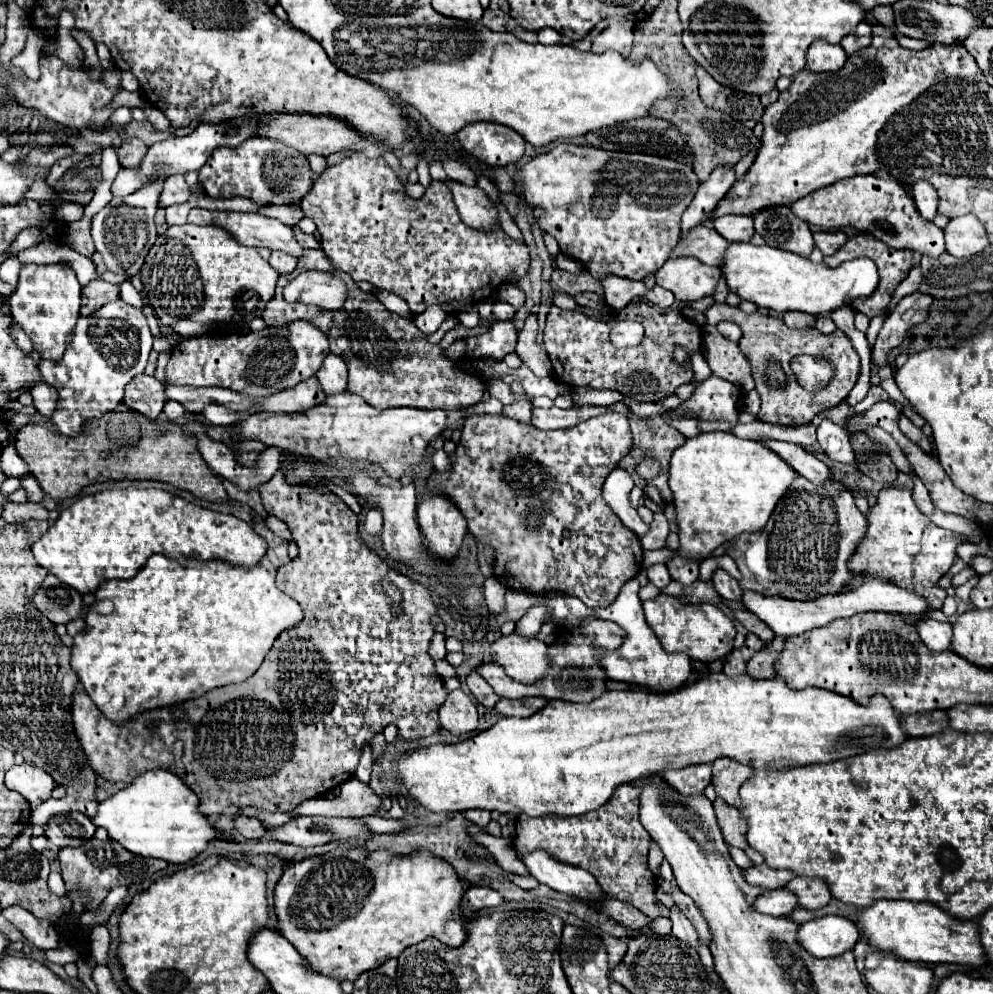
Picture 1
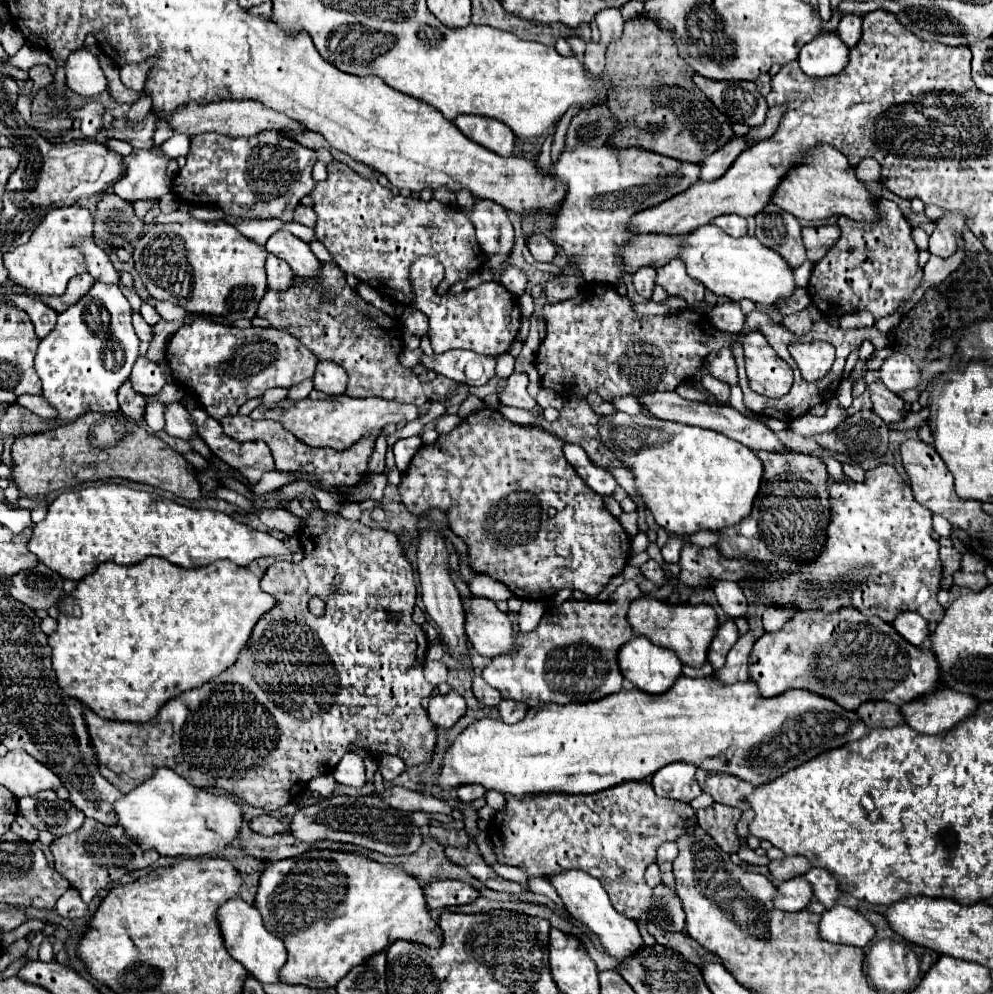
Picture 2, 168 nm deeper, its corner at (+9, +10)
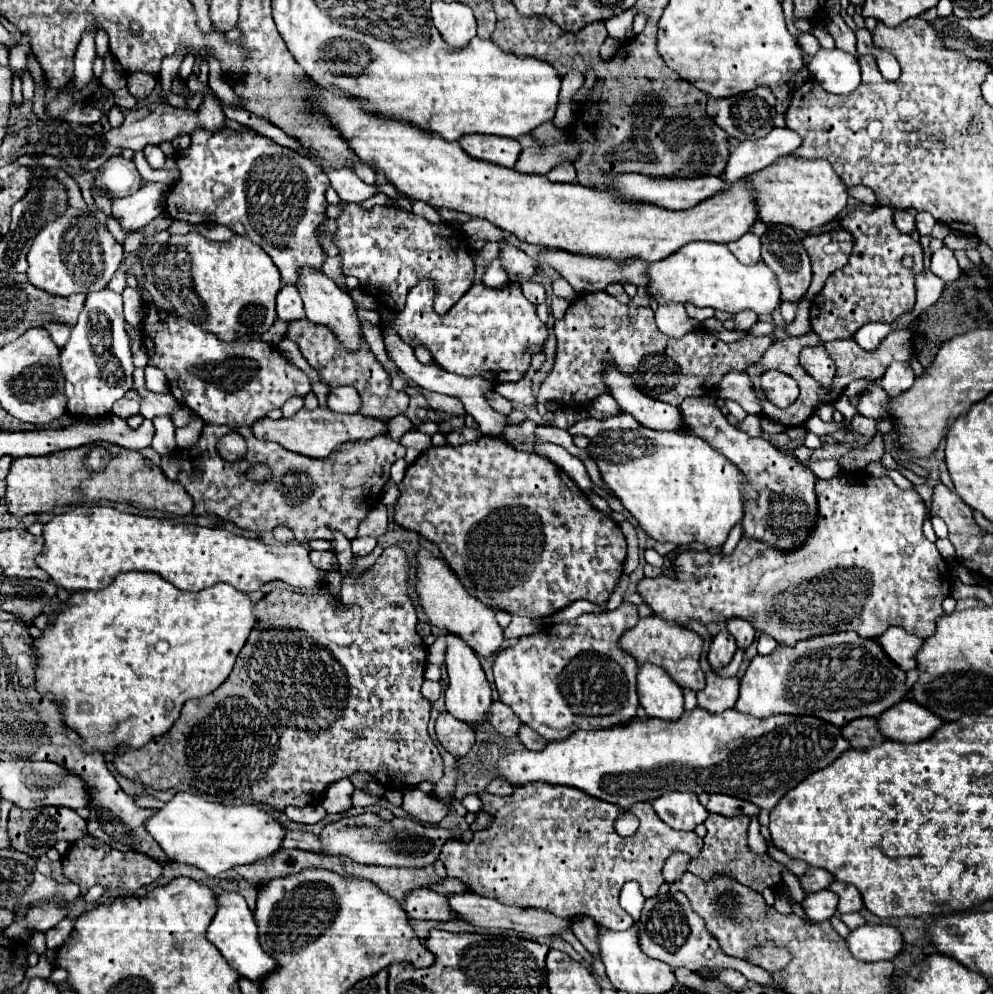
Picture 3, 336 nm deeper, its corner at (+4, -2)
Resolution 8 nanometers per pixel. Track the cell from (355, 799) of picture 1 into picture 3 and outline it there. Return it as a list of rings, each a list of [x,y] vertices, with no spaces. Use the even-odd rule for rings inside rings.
[[[411,788],[407,790],[407,794],[403,796],[403,810],[415,818],[417,822],[423,824],[435,824],[441,822],[449,812],[449,806],[443,804],[441,800],[421,792],[419,788]]]

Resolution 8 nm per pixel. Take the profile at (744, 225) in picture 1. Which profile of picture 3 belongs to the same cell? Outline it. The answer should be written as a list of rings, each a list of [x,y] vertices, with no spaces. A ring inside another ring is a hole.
[[[747,232],[737,242],[731,242],[727,246],[737,256],[737,260],[743,262],[743,264],[755,264],[755,262],[761,260],[761,242],[751,232]]]

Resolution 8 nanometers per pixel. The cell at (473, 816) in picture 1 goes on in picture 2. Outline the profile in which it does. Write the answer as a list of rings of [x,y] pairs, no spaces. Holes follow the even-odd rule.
[[[462,786],[462,788],[458,788],[458,802],[472,804],[476,798],[480,798],[484,794],[486,794],[486,790],[482,790],[482,786]]]

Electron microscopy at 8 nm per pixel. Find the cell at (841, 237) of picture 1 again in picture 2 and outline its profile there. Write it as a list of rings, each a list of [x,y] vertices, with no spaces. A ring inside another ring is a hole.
[[[820,226],[820,228],[802,228],[804,246],[808,250],[808,260],[818,262],[834,242],[840,238],[840,228],[834,226]]]

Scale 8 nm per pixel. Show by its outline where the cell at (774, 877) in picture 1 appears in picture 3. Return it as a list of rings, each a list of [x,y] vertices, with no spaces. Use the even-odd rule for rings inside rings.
[[[811,868],[809,874],[803,876],[803,888],[811,892],[825,890],[831,882],[835,882],[835,876],[823,868]]]

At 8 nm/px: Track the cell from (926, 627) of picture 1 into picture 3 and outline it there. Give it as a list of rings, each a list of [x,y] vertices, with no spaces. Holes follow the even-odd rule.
[[[889,628],[877,638],[879,646],[883,646],[883,652],[905,672],[913,670],[917,666],[915,654],[919,646],[923,644],[923,638],[917,638],[913,634],[907,634],[901,628]]]

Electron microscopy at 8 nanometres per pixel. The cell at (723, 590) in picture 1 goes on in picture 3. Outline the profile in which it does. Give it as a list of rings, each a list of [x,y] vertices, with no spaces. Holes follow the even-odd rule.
[[[733,618],[733,620],[727,622],[727,630],[735,638],[735,644],[737,644],[739,650],[747,650],[755,640],[755,630],[751,628],[751,624],[747,620]]]

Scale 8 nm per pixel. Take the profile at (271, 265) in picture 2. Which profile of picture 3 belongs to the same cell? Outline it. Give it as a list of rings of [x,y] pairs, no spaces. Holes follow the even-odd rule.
[[[283,286],[277,294],[277,318],[285,322],[295,322],[299,318],[305,318],[303,300],[295,286]]]

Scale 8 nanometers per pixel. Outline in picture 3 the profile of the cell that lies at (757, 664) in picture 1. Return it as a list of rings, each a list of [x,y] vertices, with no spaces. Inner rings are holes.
[[[695,620],[688,623],[687,628],[695,631],[705,640],[700,666],[706,675],[706,685],[703,690],[697,692],[697,706],[707,710],[709,714],[719,714],[723,710],[729,710],[735,706],[737,696],[739,696],[739,680],[737,678],[719,678],[708,663],[707,654],[710,649],[712,637],[705,626]]]

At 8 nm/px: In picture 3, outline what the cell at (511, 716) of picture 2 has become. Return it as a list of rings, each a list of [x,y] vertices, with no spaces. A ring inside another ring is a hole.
[[[525,724],[519,728],[519,740],[525,744],[527,750],[543,750],[543,746],[547,746],[547,740],[539,738],[539,734],[535,734],[535,730]]]

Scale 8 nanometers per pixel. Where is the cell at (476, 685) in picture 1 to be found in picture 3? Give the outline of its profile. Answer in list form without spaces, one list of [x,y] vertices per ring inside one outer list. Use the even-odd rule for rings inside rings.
[[[493,702],[491,706],[491,714],[489,714],[489,722],[491,726],[503,736],[503,738],[513,738],[519,732],[519,718],[515,716],[515,712],[511,708],[507,708],[503,702]]]

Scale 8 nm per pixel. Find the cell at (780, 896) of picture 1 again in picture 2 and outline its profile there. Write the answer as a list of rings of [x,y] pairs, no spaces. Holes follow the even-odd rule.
[[[798,876],[794,880],[786,880],[782,884],[776,886],[776,896],[774,896],[774,906],[788,910],[788,912],[798,912],[802,908],[808,906],[808,902],[812,900],[812,888],[810,884]]]

